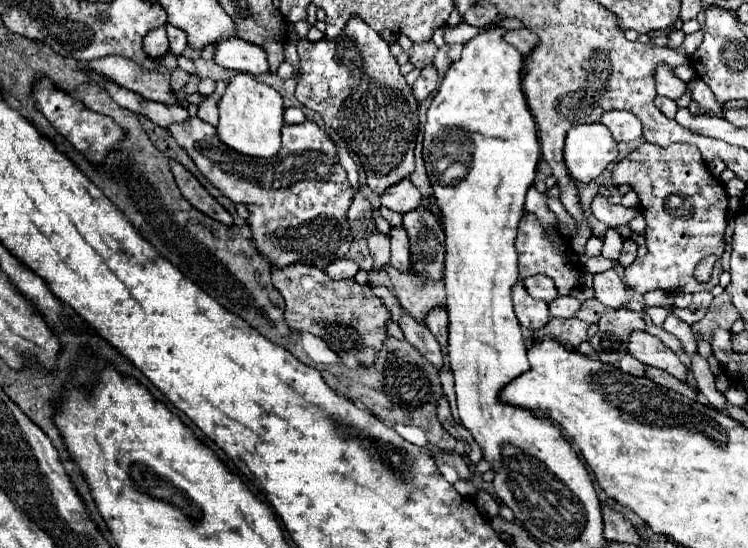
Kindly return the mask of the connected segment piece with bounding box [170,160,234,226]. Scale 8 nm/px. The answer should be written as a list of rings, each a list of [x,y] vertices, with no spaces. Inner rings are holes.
[[[170,160],[170,170],[172,170],[174,178],[176,178],[176,184],[178,184],[182,196],[186,196],[186,200],[188,200],[194,208],[198,208],[200,212],[208,214],[210,218],[214,218],[214,220],[218,220],[218,222],[222,222],[222,224],[226,224],[226,226],[232,226],[232,224],[234,224],[232,214],[230,214],[224,206],[220,206],[216,198],[212,198],[212,196],[206,192],[206,188],[192,176],[190,170],[186,170],[186,168],[184,168],[180,162],[176,162],[176,160]]]

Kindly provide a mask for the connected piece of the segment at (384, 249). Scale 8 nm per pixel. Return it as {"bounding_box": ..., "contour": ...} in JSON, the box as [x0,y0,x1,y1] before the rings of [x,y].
{"bounding_box":[368,232,390,272],"contour":[[[374,232],[372,236],[368,236],[368,248],[374,258],[372,272],[380,272],[382,266],[386,266],[390,260],[390,240],[384,234]]]}

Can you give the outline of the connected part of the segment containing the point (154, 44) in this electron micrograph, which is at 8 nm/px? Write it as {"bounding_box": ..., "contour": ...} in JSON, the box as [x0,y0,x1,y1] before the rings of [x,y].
{"bounding_box":[144,26,168,58],"contour":[[[164,26],[160,28],[154,28],[146,34],[144,38],[144,50],[148,56],[152,58],[160,58],[166,54],[166,46],[168,46],[168,38],[166,38],[166,30]]]}

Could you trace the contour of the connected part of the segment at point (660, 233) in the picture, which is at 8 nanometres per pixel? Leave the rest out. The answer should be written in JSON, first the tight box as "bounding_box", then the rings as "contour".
{"bounding_box":[612,142,728,294],"contour":[[[644,142],[626,158],[616,162],[612,182],[616,186],[632,186],[640,198],[642,216],[646,220],[644,236],[648,254],[642,260],[634,260],[624,270],[628,286],[640,294],[658,288],[672,294],[710,292],[718,284],[718,276],[722,272],[720,262],[714,264],[708,282],[698,282],[694,270],[702,258],[710,254],[720,258],[724,252],[728,194],[720,180],[712,178],[698,148],[690,144],[672,144],[662,148],[658,144]]]}

